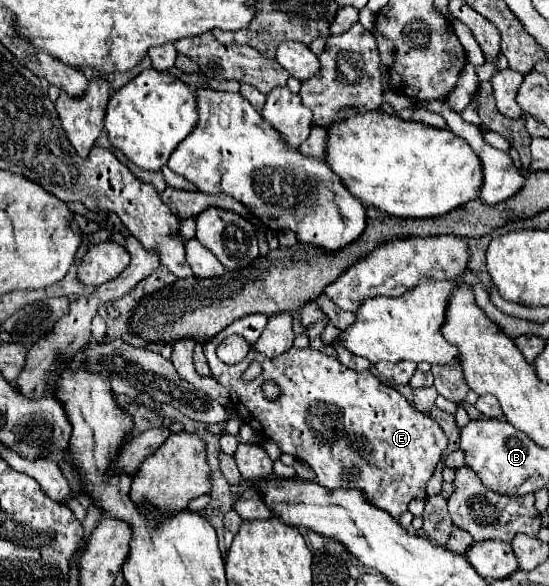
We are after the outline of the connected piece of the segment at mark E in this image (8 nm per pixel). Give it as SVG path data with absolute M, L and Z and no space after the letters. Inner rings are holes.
M264 314L244 316L232 322L228 328L224 328L220 334L216 334L208 344L204 344L204 354L214 380L218 380L230 392L230 400L236 406L238 414L244 418L244 422L250 424L252 430L258 432L262 438L276 442L284 454L292 454L294 458L310 464L310 468L318 476L318 482L324 484L326 488L330 490L360 488L366 494L368 502L390 512L390 516L394 518L398 518L408 510L410 500L426 498L426 482L430 480L436 464L444 456L448 438L444 436L444 432L440 432L440 426L430 416L418 412L400 392L382 384L370 370L354 372L346 368L338 358L330 358L324 352L312 348L302 348L302 350L290 348L288 352L276 358L268 358L252 348L242 362L232 366L218 360L216 348L224 338L228 338L230 334L240 334L250 346L254 346L266 326L266 320L268 316ZM252 360L258 360L264 370L256 380L244 384L242 372L248 368ZM264 382L274 382L280 388L276 400L268 400L262 394Z

